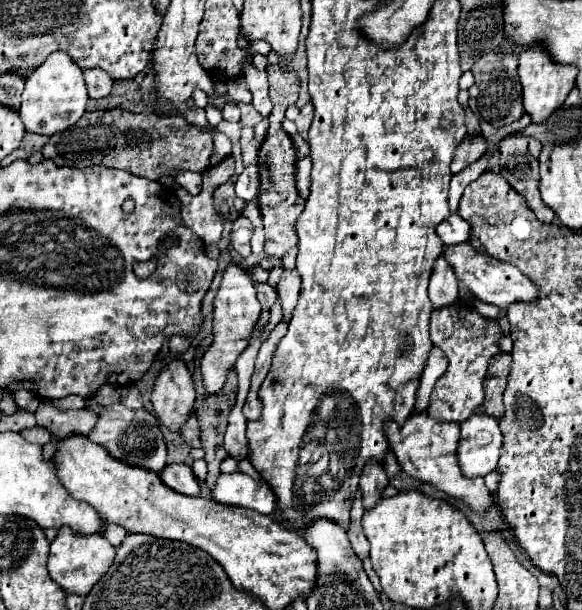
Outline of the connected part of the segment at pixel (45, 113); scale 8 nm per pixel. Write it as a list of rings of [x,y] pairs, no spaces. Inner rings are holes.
[[[58,51],[48,55],[48,59],[38,69],[34,69],[32,75],[26,79],[20,117],[26,131],[40,135],[54,135],[58,131],[72,127],[84,115],[86,101],[88,101],[88,93],[86,93],[82,69],[76,67],[76,63],[68,55]]]

